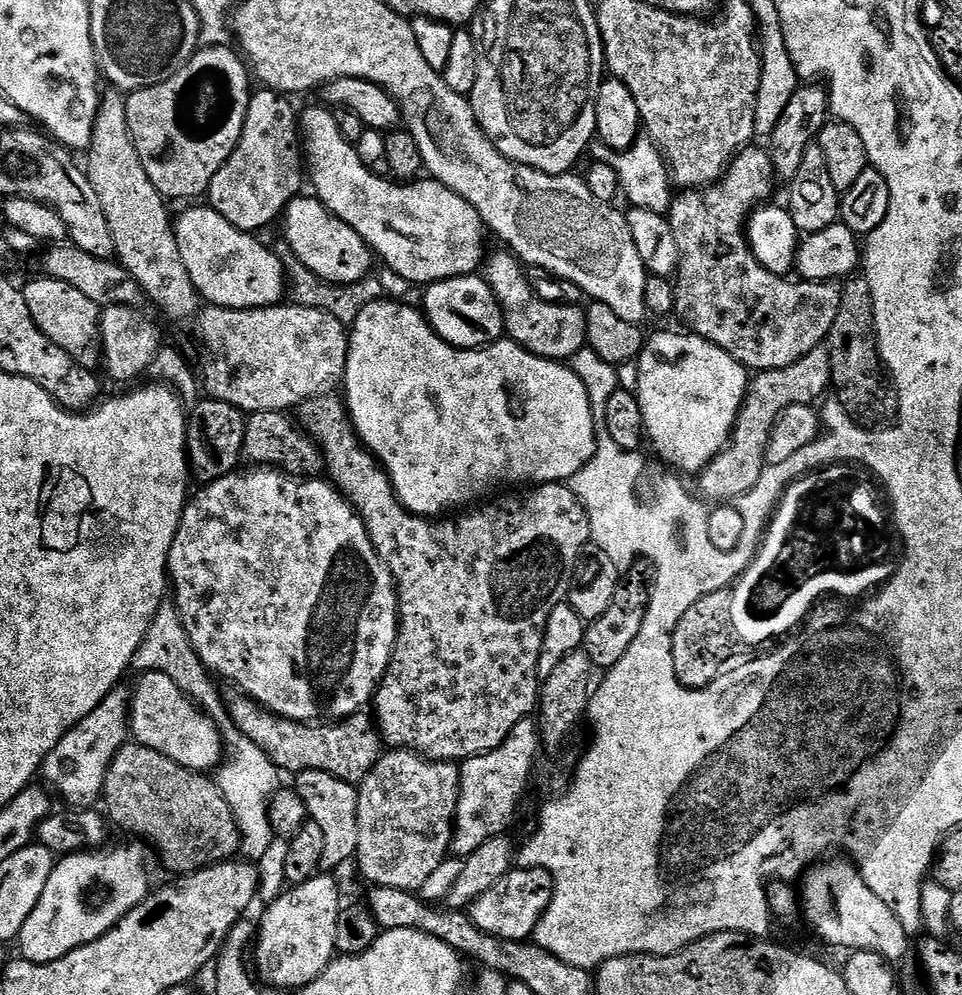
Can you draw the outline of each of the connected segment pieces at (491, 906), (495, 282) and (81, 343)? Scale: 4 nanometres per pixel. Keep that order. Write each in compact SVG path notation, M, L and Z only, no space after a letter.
M516 866L498 882L494 882L494 886L490 886L490 890L482 894L482 898L471 904L470 915L478 929L494 938L505 941L527 941L546 914L554 898L555 889L554 878L546 869Z
M500 251L504 252L496 252L493 256L491 253L483 261L482 275L494 290L500 309L504 312L505 333L515 344L521 344L535 356L561 362L571 361L588 342L585 309L570 304L551 304L538 298L532 283L528 281L525 265L511 251Z
M43 274L37 275L37 280L32 280L28 285L23 285L22 291L26 298L26 306L30 310L30 318L54 342L54 346L62 346L66 354L70 354L75 360L92 366L97 363L98 349L100 347L100 314L101 308L86 294L74 290L66 282L58 282Z

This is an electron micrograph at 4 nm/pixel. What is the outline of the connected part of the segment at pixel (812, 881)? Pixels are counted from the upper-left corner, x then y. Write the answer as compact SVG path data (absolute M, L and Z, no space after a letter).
M832 860L817 863L808 869L802 877L802 885L804 884L804 892L802 888L802 916L808 919L808 924L824 939L825 945L833 944L834 946L843 946L849 950L859 950L861 952L877 952L885 956L889 962L897 962L908 952L908 940L910 933L904 929L902 922L898 922L898 918L894 914L894 910L890 910L890 906L886 906L886 902L882 902L882 898L878 898L878 894L874 894L874 890L870 890L870 886L866 886L866 882L862 878L862 874L856 869L855 864L844 860Z

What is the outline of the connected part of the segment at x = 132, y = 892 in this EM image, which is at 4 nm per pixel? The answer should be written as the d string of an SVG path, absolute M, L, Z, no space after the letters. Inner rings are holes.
M110 848L76 852L53 867L46 890L42 890L38 906L26 918L18 937L23 959L35 964L61 960L74 949L102 938L150 895L148 872L139 854L128 848Z

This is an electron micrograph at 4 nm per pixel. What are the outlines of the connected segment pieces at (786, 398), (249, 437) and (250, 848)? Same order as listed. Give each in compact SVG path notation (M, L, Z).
M824 346L810 350L806 358L785 368L755 373L727 444L698 474L700 488L705 492L703 495L709 501L716 500L712 502L732 502L754 490L758 478L762 478L762 470L766 466L766 446L780 415L792 404L815 405L816 399L824 391L829 391L831 383L830 354Z
M253 412L247 417L244 456L252 466L279 470L297 478L316 478L325 471L324 451L288 412Z
M165 602L157 610L142 646L138 646L134 654L132 668L138 670L137 673L140 674L145 672L166 674L166 678L170 678L170 682L174 682L178 690L182 690L193 704L202 709L204 715L216 723L221 736L224 737L226 759L219 765L214 779L234 814L236 825L240 828L239 855L245 861L260 862L260 859L271 850L272 840L274 841L268 807L276 789L281 787L282 773L274 762L270 762L270 758L261 748L254 746L254 742L250 742L250 738L246 738L246 734L242 734L242 730L234 726L225 697L222 692L220 696L219 690L216 689L217 681L202 662L202 658L198 658L175 603Z

